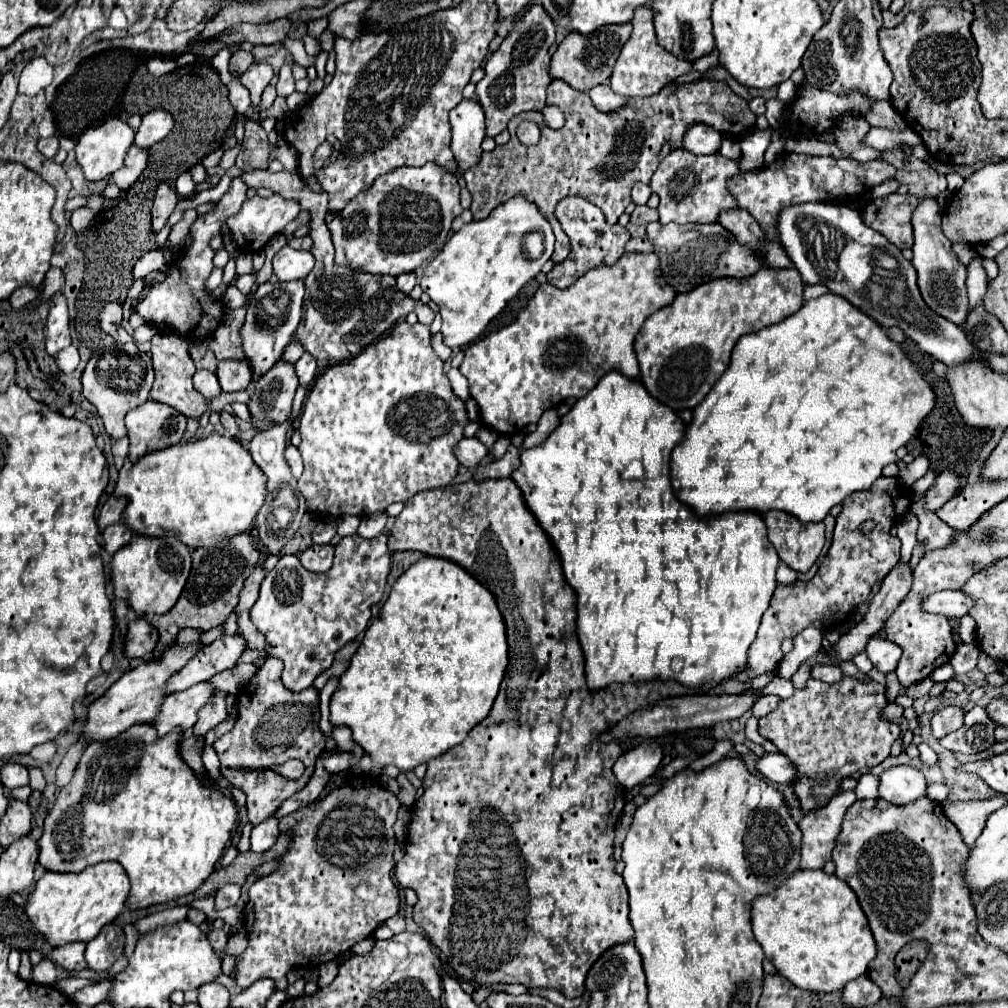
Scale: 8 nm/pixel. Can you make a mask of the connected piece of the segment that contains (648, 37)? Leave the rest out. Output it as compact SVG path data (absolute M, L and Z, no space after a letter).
M638 7L632 19L634 31L628 43L622 47L620 57L616 61L614 73L610 77L610 87L624 97L652 97L656 95L664 85L672 83L676 77L684 73L692 73L692 61L684 61L674 57L670 51L658 45L656 33L654 33L654 11L650 7Z

